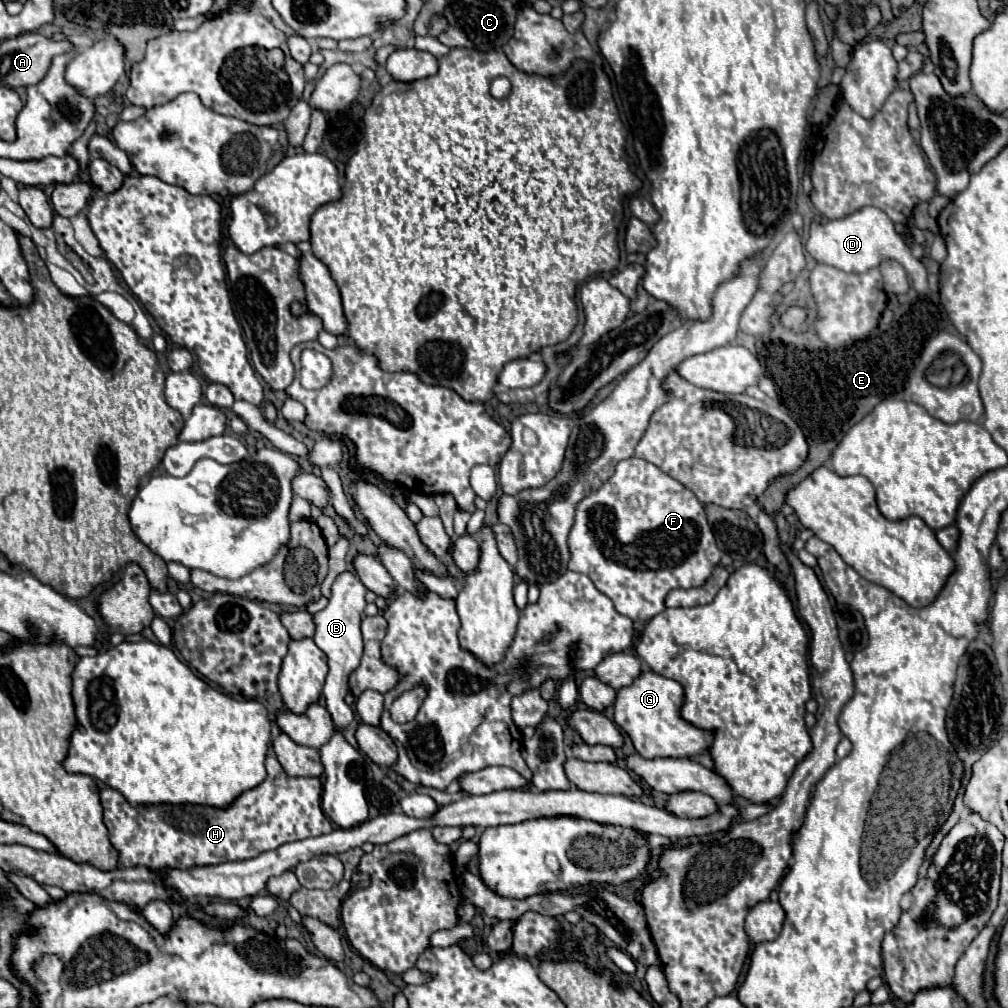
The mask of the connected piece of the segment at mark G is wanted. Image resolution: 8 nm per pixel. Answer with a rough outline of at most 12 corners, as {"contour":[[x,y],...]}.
{"contour":[[652,670],[618,690],[614,722],[644,758],[706,752],[684,690]]}

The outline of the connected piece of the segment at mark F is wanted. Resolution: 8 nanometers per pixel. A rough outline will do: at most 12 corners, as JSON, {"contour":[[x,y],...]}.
{"contour":[[642,458],[576,504],[570,564],[640,622],[720,564],[698,498]]}

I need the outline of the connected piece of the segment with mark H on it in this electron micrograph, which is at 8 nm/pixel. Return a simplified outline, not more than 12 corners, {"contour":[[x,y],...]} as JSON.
{"contour":[[318,778],[266,780],[230,806],[132,806],[100,792],[124,868],[248,860],[328,834]]}

